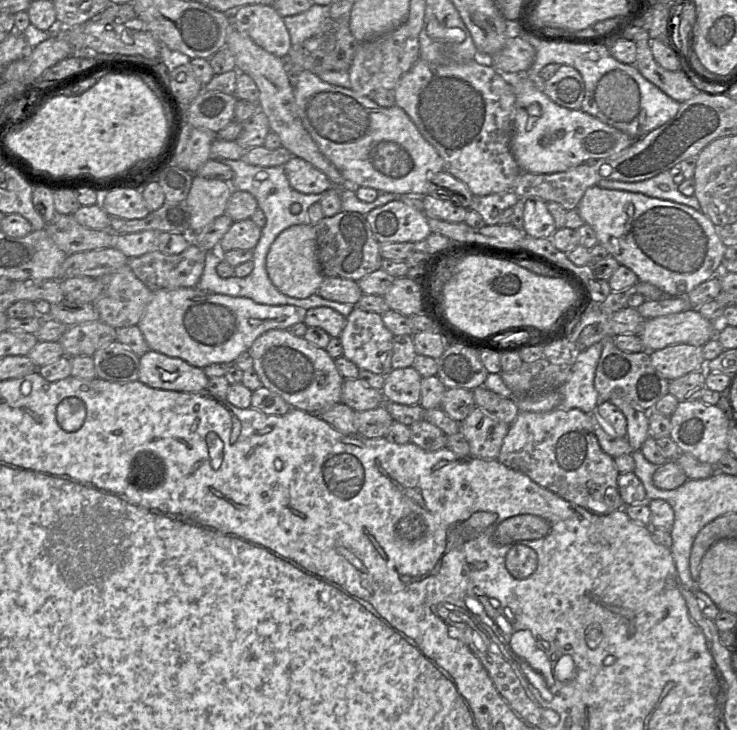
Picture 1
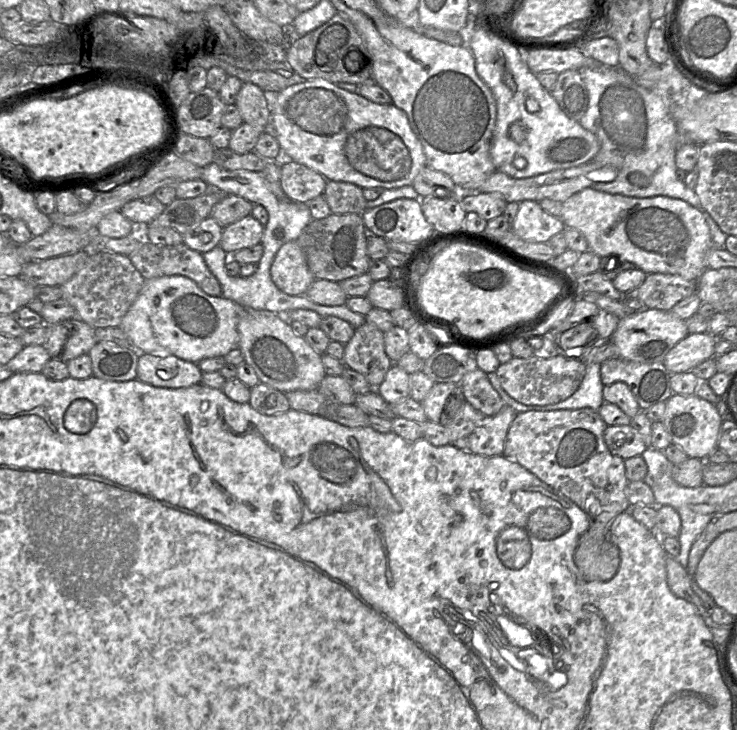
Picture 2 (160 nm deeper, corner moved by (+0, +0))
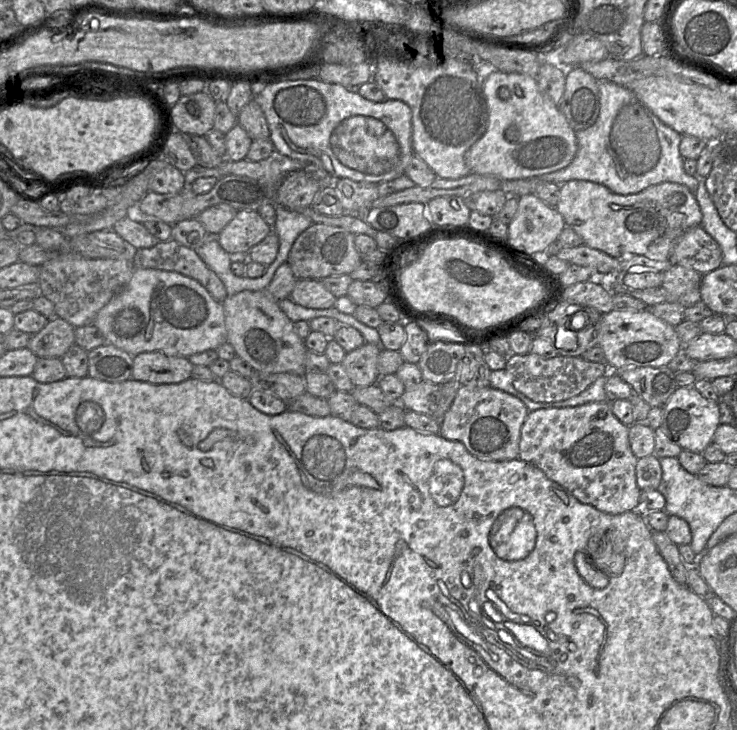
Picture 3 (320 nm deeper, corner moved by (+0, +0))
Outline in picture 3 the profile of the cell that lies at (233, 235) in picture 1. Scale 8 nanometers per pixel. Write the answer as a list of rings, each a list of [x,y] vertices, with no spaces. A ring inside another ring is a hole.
[[[238,210],[236,216],[224,227],[216,238],[228,254],[238,257],[247,255],[253,246],[260,243],[271,232],[272,228],[264,221],[258,211]]]

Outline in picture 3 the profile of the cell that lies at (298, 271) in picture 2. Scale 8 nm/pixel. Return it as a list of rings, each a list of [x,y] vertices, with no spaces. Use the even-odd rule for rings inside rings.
[[[288,262],[282,263],[268,286],[260,291],[244,290],[228,296],[222,302],[228,341],[236,355],[247,361],[254,370],[265,373],[295,373],[304,375],[307,348],[294,331],[293,323],[280,309],[279,301],[290,298],[298,279]]]

